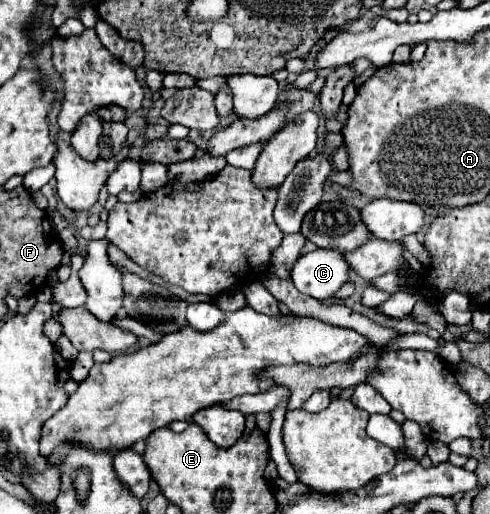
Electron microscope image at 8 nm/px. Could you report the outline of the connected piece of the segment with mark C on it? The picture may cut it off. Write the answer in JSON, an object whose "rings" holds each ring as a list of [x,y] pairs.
{"rings":[[[317,248],[295,262],[291,280],[299,292],[317,300],[329,300],[349,280],[349,262],[337,250]]]}

